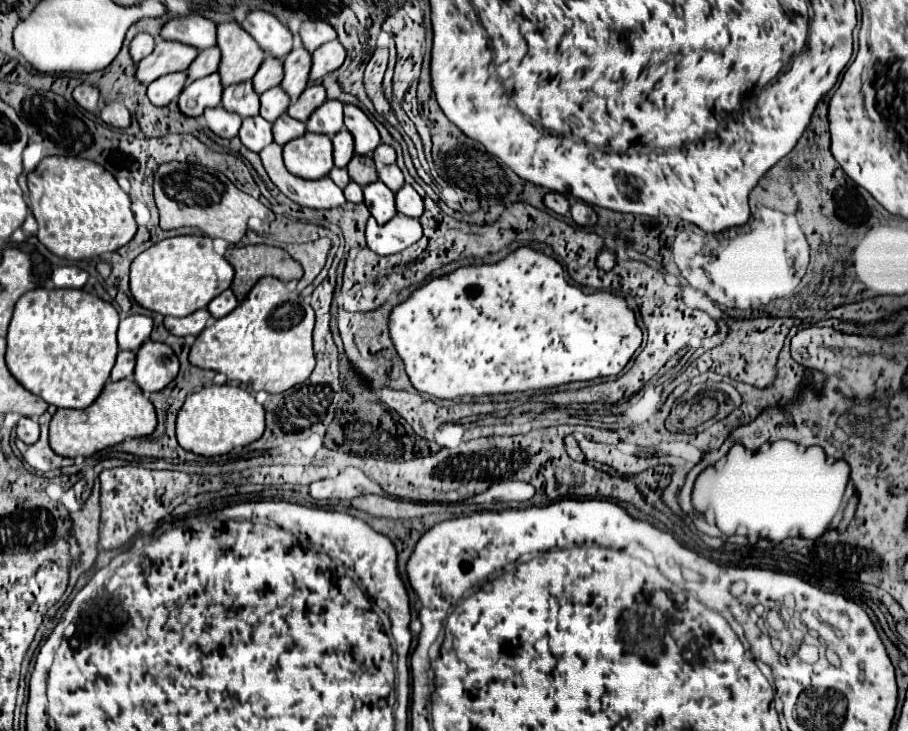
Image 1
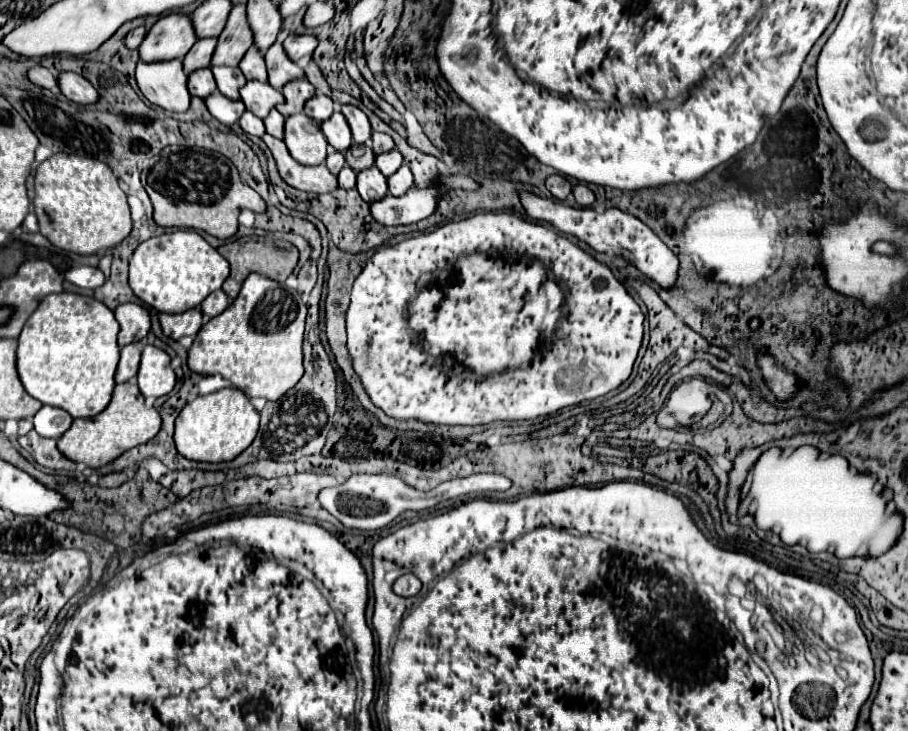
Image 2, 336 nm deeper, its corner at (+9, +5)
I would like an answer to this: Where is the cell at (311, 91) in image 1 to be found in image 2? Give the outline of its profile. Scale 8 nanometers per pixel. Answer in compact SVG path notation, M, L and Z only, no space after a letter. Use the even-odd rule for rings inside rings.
M297 79L291 81L283 87L283 97L285 101L281 105L277 105L277 111L285 117L295 115L295 113L303 113L305 103L315 95L315 87L307 81L307 79Z

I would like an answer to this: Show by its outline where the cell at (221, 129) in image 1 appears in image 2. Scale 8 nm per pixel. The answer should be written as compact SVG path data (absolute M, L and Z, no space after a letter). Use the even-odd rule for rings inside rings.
M219 91L211 93L211 97L205 99L205 105L209 109L209 113L221 121L223 125L233 125L241 119L241 115L245 113L245 105L243 101L231 101L227 97L223 97Z

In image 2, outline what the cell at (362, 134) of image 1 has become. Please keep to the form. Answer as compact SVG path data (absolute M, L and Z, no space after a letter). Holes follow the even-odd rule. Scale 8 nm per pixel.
M343 105L341 113L345 115L345 119L347 119L347 123L349 123L351 131L353 131L353 141L357 145L367 143L371 139L371 123L369 123L367 115L355 105Z

